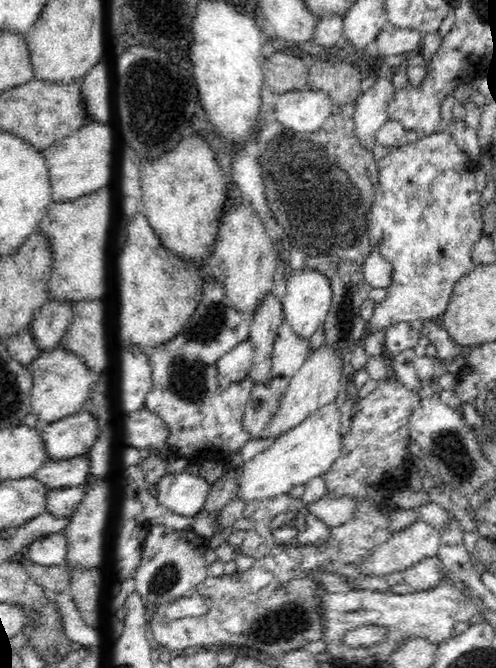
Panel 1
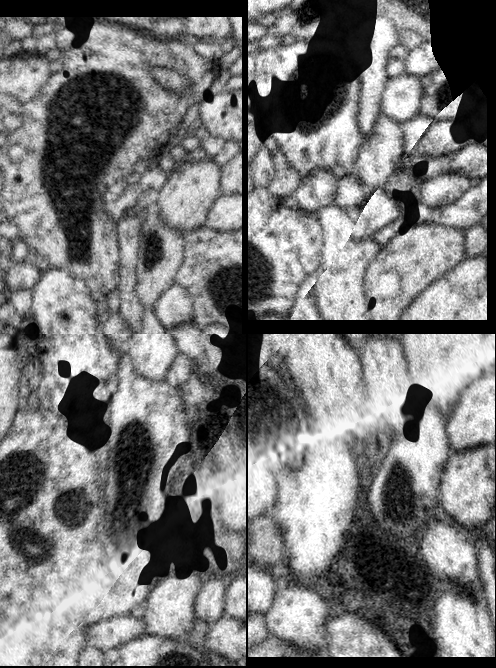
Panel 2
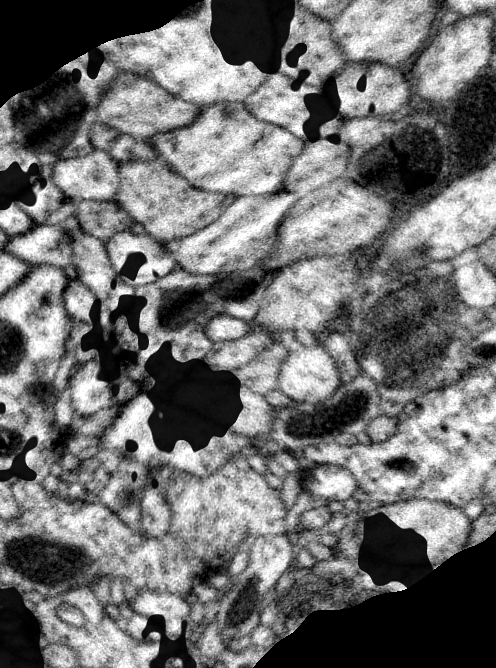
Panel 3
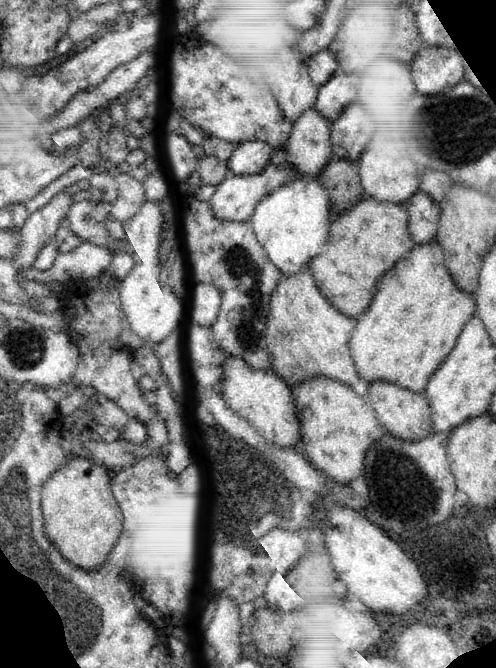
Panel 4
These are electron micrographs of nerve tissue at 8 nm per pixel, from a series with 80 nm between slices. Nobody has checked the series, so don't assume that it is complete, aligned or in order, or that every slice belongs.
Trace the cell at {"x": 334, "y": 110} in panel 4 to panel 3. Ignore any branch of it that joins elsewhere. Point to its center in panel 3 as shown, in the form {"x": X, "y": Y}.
{"x": 6, "y": 216}

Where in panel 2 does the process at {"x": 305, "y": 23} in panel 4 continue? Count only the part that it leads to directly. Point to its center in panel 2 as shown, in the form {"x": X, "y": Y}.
{"x": 425, "y": 58}

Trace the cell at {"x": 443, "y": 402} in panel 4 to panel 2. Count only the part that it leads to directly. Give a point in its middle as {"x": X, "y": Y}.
{"x": 490, "y": 408}

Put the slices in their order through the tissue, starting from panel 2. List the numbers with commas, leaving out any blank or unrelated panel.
2, 3, 1, 4

